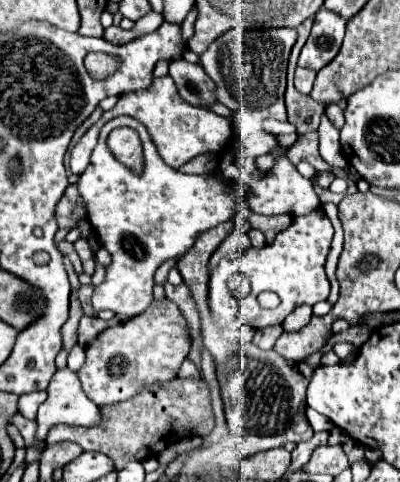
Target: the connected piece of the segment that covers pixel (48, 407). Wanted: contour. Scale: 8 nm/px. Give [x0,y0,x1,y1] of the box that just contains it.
[35,367,103,445]

